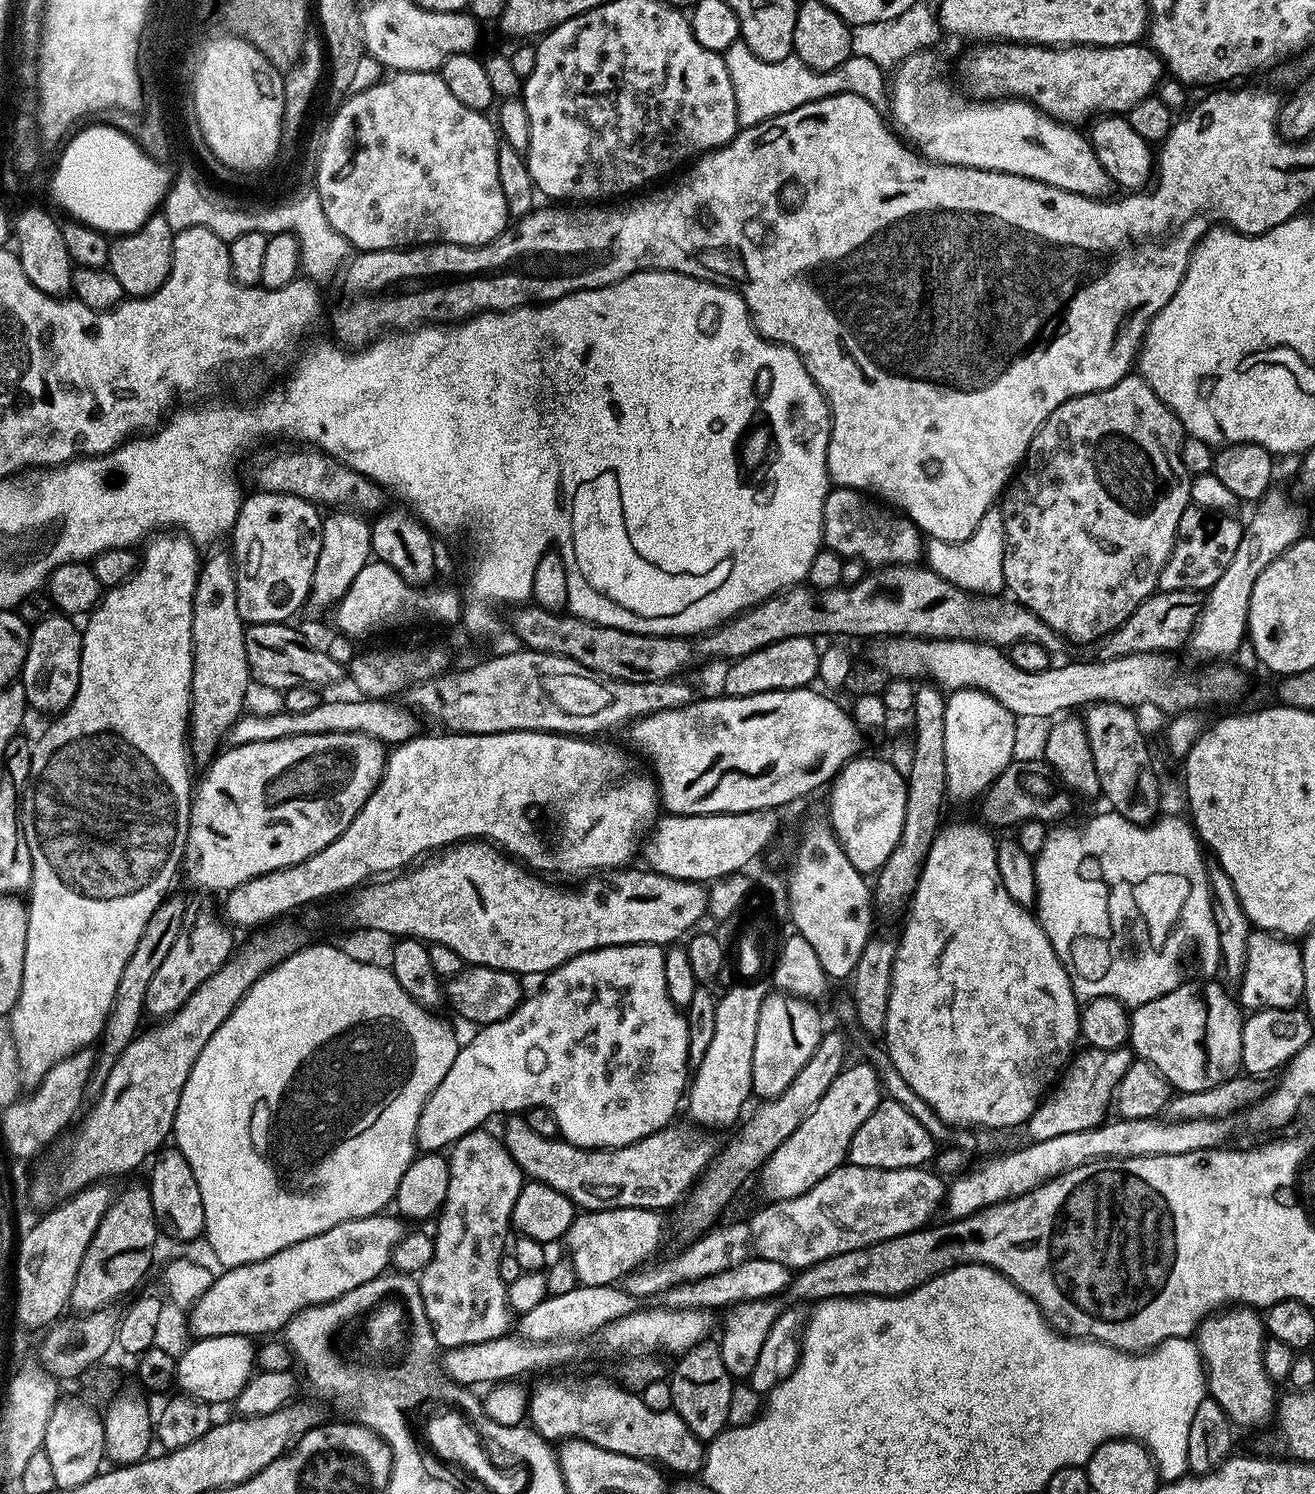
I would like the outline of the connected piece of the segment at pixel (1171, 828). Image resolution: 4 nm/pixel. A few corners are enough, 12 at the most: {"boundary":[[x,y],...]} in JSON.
{"boundary":[[1053,827],[1034,915],[1077,1001],[1221,967],[1195,827]]}

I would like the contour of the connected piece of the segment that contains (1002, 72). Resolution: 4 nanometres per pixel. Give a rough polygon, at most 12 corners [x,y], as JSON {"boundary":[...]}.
{"boundary":[[988,42],[960,64],[985,102],[1073,126],[1127,114],[1164,61],[1140,42]]}

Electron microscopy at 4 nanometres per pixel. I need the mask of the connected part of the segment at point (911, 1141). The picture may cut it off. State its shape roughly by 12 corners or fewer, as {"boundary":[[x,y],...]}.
{"boundary":[[884,1098],[850,1138],[847,1163],[919,1168],[927,1126]]}

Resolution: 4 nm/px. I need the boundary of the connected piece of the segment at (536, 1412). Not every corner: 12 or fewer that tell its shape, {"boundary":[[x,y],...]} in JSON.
{"boundary":[[548,1380],[527,1419],[549,1442],[699,1473],[705,1441],[608,1380]]}

